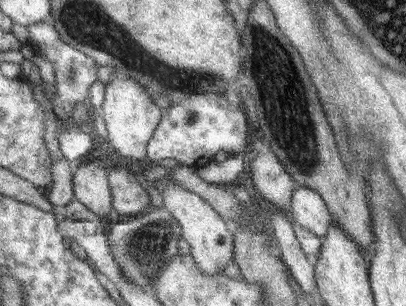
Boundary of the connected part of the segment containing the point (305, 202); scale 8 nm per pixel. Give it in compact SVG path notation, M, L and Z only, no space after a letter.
M298 186L294 192L294 202L290 208L296 226L312 230L316 236L326 238L332 226L332 212L324 200L324 196L312 188Z

